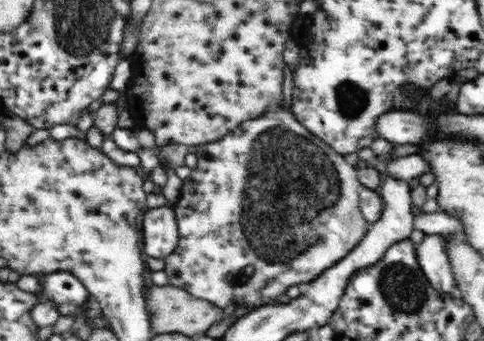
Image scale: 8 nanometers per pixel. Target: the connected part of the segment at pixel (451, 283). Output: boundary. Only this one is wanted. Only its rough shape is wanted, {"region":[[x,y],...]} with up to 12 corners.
{"region":[[425,235],[417,262],[439,294],[456,293],[442,235]]}

